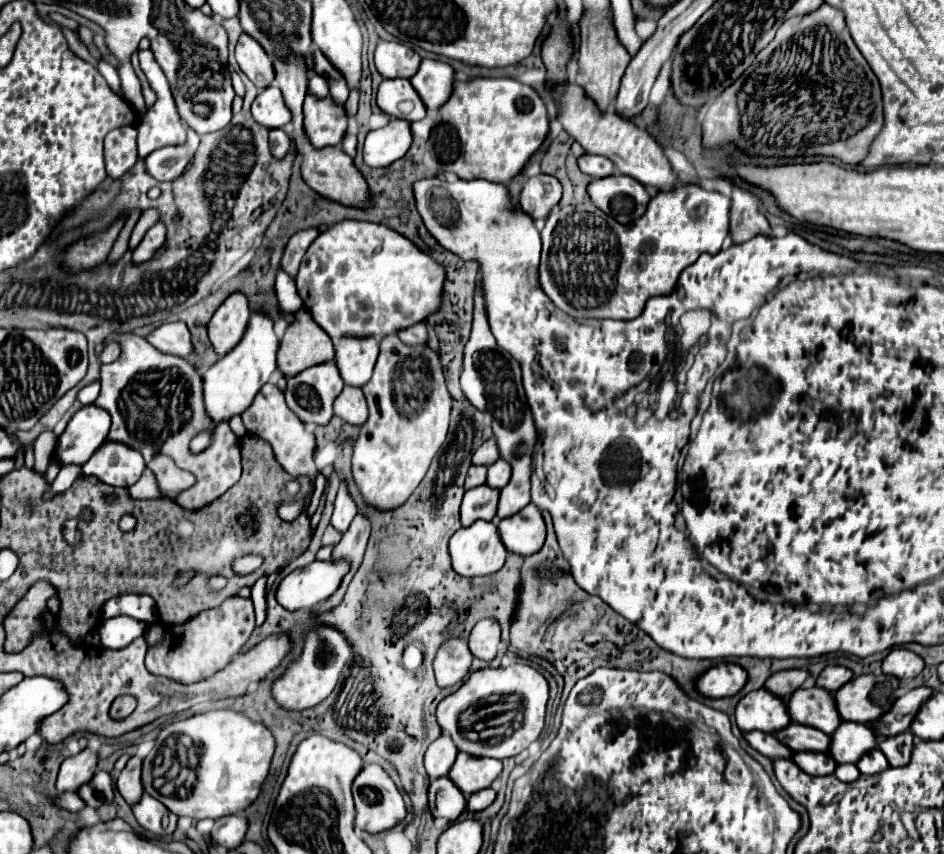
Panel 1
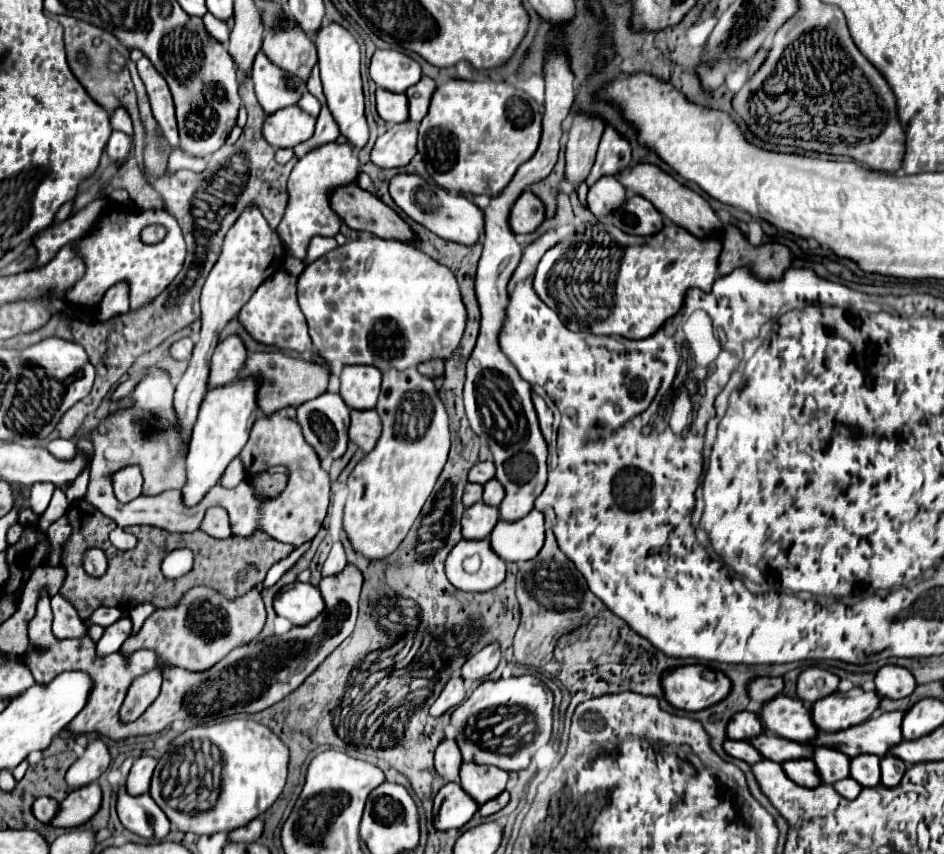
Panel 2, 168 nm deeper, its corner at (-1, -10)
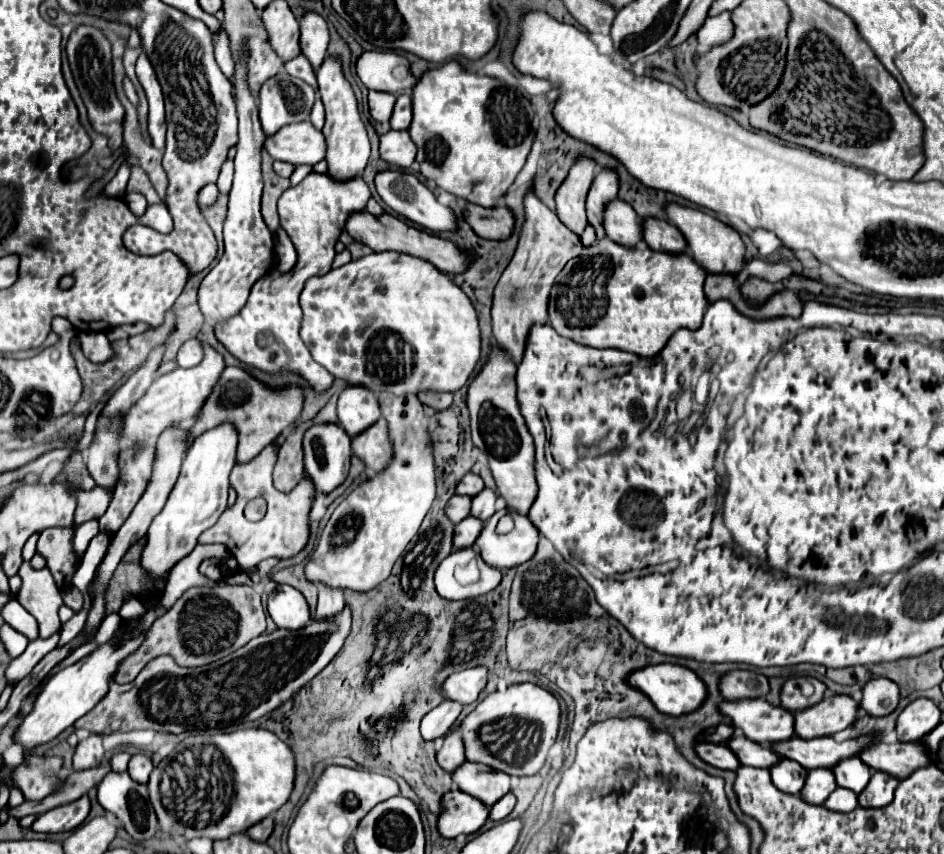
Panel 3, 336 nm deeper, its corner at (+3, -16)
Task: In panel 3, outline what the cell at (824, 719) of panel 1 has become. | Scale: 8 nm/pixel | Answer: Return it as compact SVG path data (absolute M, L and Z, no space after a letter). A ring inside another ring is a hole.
M764 698L738 702L724 700L720 708L734 728L740 728L744 736L758 744L776 744L794 736L794 714L780 706L772 706Z

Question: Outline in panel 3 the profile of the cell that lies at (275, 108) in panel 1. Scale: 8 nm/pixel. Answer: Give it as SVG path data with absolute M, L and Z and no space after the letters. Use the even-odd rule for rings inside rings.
M308 120L286 124L276 134L266 136L264 148L274 160L290 164L314 166L326 156L326 142L322 132L316 130Z

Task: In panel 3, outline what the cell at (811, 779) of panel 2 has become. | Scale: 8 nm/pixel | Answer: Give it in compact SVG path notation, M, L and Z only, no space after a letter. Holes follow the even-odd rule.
M782 758L780 764L776 764L776 768L770 770L770 774L772 774L774 786L786 794L800 794L808 776L808 772L800 764L788 758Z

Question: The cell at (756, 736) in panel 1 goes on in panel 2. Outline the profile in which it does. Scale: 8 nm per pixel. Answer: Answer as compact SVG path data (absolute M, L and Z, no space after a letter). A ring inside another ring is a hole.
M724 740L724 750L726 750L728 756L744 760L748 764L756 764L756 762L762 760L758 750L752 748L752 744L746 742L746 740Z

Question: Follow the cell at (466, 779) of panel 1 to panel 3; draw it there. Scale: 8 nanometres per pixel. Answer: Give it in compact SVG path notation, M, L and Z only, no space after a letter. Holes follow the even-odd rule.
M464 762L460 768L456 768L452 772L452 780L460 790L482 800L488 808L492 808L492 804L496 804L510 790L508 774L496 772L492 768L488 770L488 766L474 762Z

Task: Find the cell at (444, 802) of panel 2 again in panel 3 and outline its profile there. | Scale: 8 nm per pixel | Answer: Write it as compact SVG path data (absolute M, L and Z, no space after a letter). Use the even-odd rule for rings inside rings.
M450 790L440 800L442 812L438 816L438 832L444 838L460 834L474 834L488 818L488 808L462 790Z

